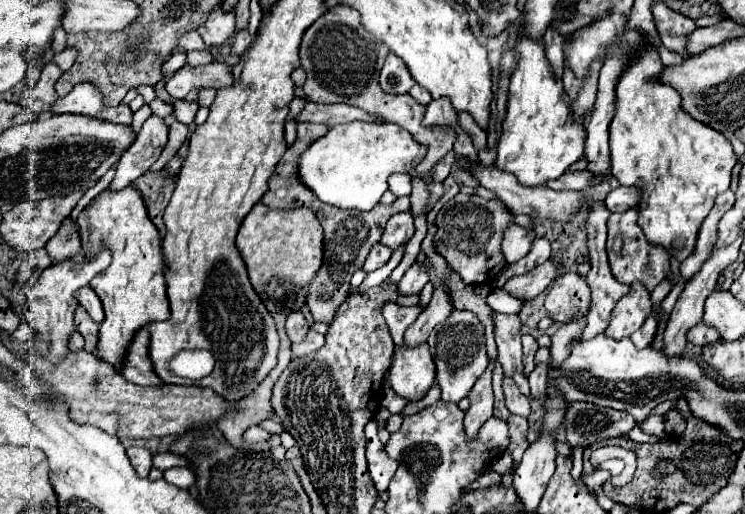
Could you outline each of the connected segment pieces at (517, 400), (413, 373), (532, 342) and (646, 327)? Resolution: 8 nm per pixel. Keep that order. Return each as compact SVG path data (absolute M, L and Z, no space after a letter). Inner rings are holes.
M506 377L504 383L502 383L502 389L504 389L504 397L506 397L506 407L510 413L514 415L522 415L522 417L528 417L530 415L530 401L526 395L520 393L518 385L514 383L514 379Z
M426 343L408 347L402 345L392 355L392 365L388 371L390 387L406 397L408 401L418 401L430 389L436 379L436 365Z
M522 335L522 345L524 345L524 371L522 375L528 377L528 373L534 369L534 355L538 351L538 343L534 335Z
M650 315L650 317L646 319L646 323L644 323L638 331L634 331L634 333L630 335L630 339L632 339L632 343L634 343L638 349L642 349L642 347L648 347L648 345L654 341L654 335L656 335L656 319Z

